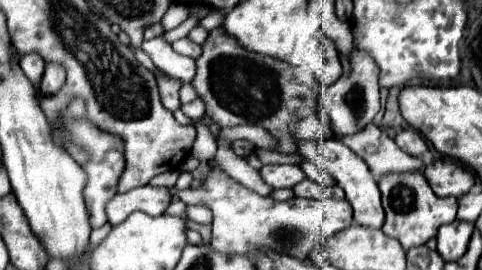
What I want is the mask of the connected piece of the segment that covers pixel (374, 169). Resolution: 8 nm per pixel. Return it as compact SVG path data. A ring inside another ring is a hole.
M368 123L368 127L364 127L364 131L358 131L356 135L340 137L340 141L366 161L374 179L388 171L414 171L422 167L422 161L418 157L404 153L394 139L390 139L372 123Z

